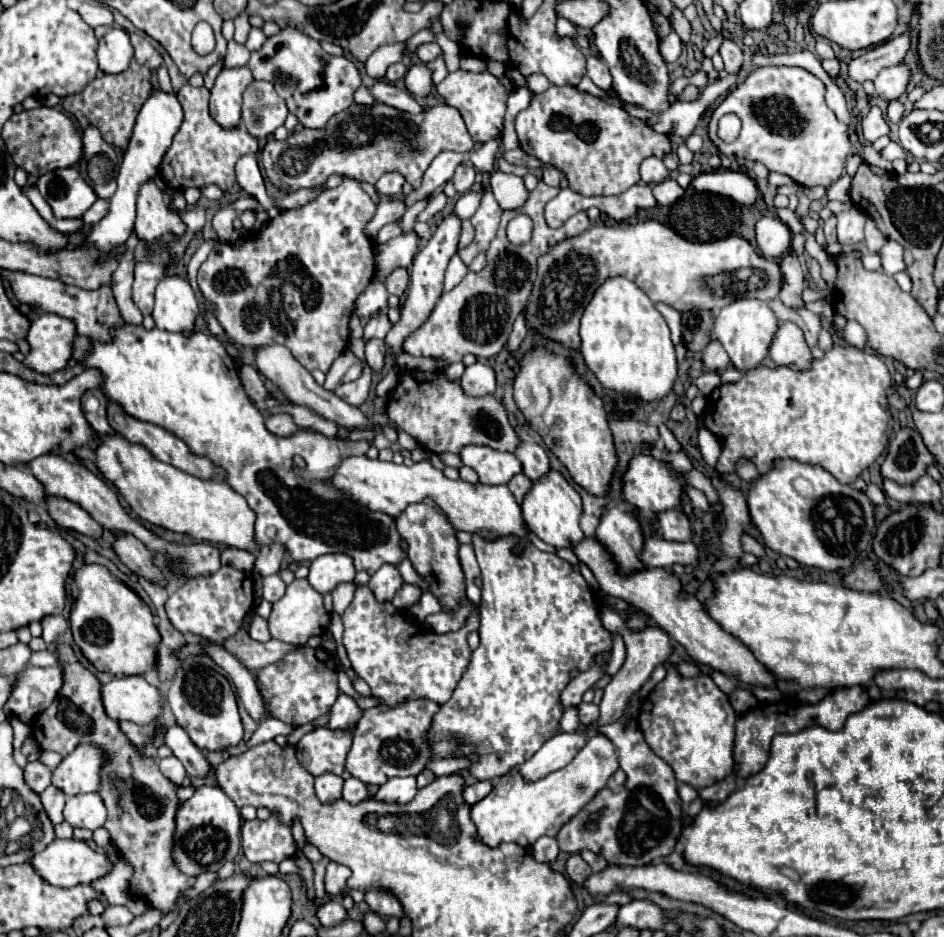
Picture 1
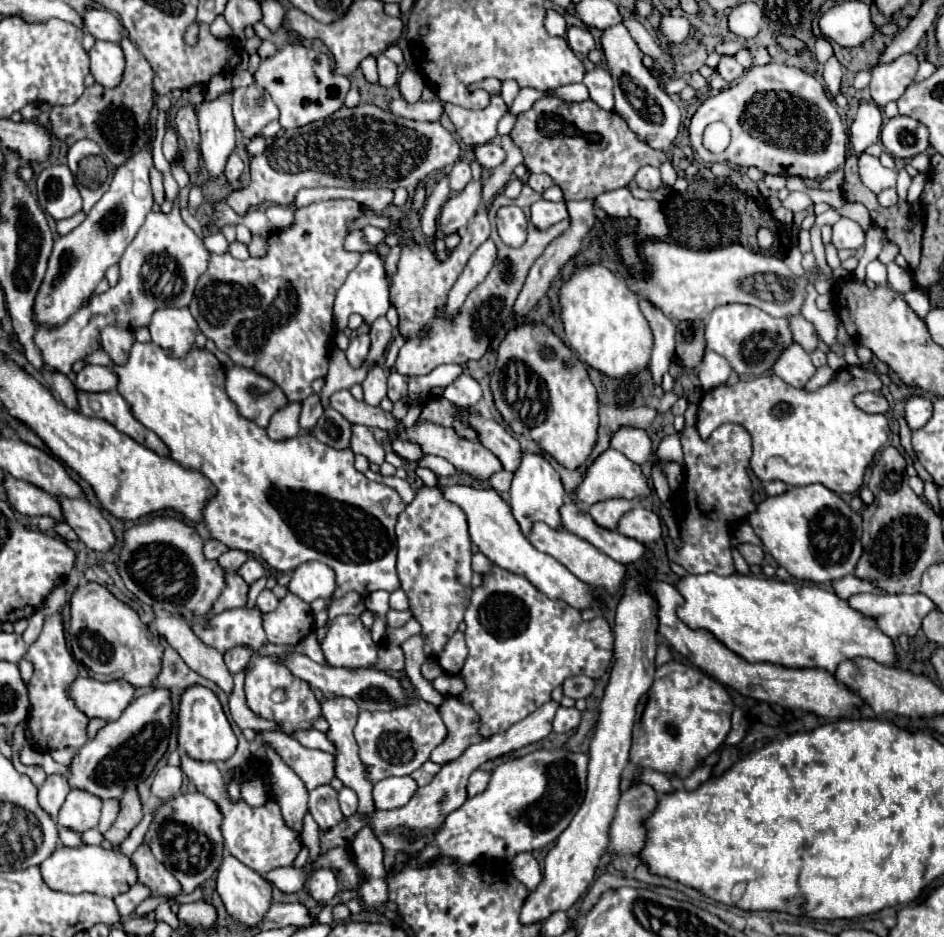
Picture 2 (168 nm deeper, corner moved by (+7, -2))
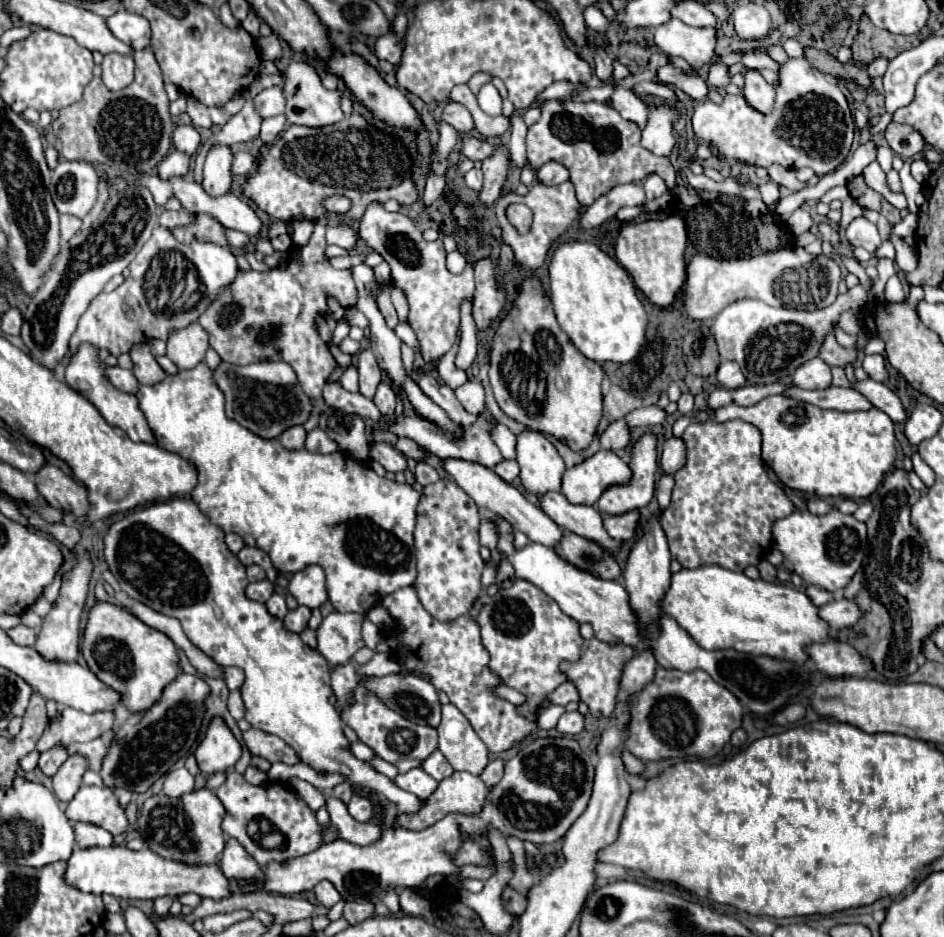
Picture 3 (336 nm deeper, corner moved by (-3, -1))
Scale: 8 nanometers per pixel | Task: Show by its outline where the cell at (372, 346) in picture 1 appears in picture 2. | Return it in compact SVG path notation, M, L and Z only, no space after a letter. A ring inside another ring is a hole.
M374 364L368 370L368 376L362 382L362 388L364 388L364 402L370 406L378 406L380 400L386 396L386 374L378 364Z

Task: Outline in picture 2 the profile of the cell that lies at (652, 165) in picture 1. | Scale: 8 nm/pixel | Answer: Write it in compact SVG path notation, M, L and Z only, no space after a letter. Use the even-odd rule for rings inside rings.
M642 166L638 172L636 172L636 184L640 188L646 188L646 190L656 190L660 184L662 184L662 178L660 178L660 170L654 168L654 166Z

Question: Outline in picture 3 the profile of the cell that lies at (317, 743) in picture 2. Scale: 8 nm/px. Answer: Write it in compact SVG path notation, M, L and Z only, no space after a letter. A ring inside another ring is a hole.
M362 741L352 743L352 745L350 745L350 751L352 751L358 759L364 759L364 761L370 761L370 759L374 759L374 757L376 757L376 753L374 753L368 745L364 745Z

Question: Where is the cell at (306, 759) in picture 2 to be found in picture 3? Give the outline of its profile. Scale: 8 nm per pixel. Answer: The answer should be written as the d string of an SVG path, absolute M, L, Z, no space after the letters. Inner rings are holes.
M248 729L242 733L242 741L250 749L252 757L262 757L268 759L270 763L276 761L282 761L286 765L298 763L298 755L294 753L294 749L290 749L290 745L286 745L280 737L262 733L258 729Z

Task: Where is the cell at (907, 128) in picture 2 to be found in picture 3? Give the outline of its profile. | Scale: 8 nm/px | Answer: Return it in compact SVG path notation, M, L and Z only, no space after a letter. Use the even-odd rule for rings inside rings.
M890 123L886 127L886 141L892 147L892 151L904 159L914 157L924 151L926 143L922 141L922 135L916 129L910 129L908 125L900 123Z

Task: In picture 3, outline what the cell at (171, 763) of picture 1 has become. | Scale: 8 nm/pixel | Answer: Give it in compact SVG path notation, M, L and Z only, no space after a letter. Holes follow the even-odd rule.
M174 769L164 779L164 795L168 797L182 797L194 789L194 777L184 769Z

